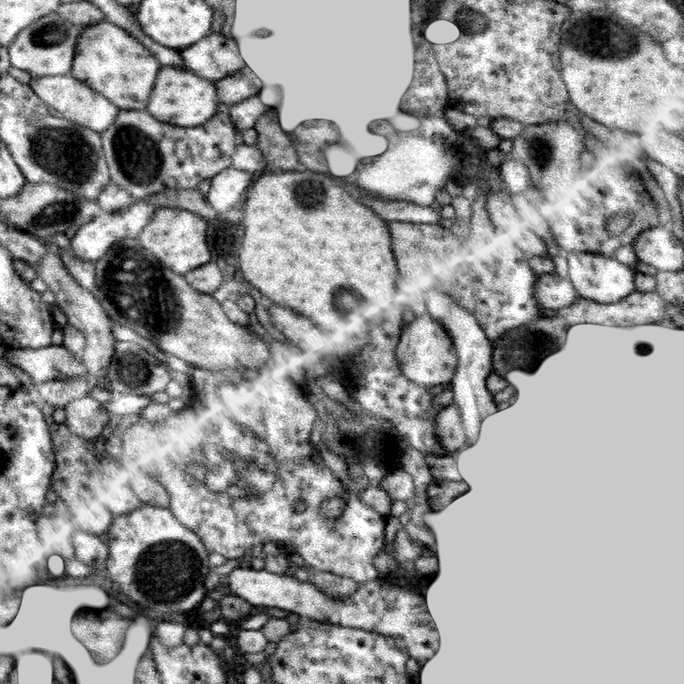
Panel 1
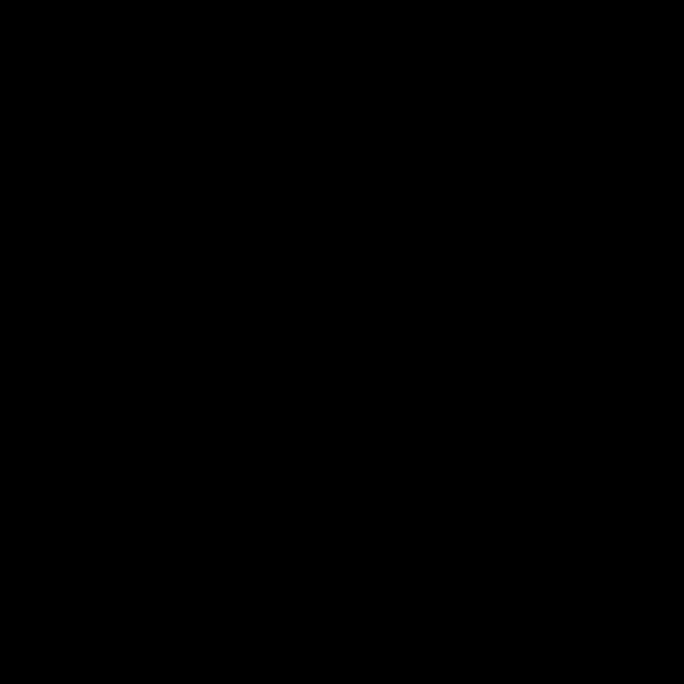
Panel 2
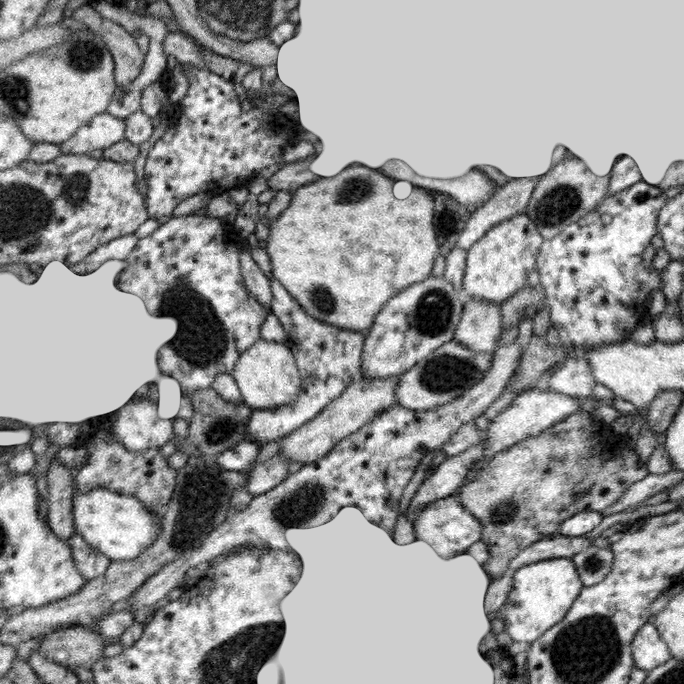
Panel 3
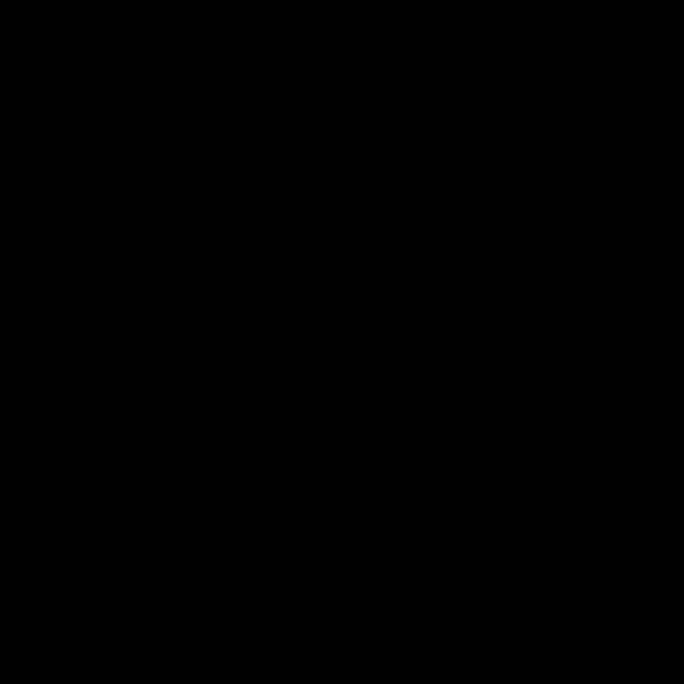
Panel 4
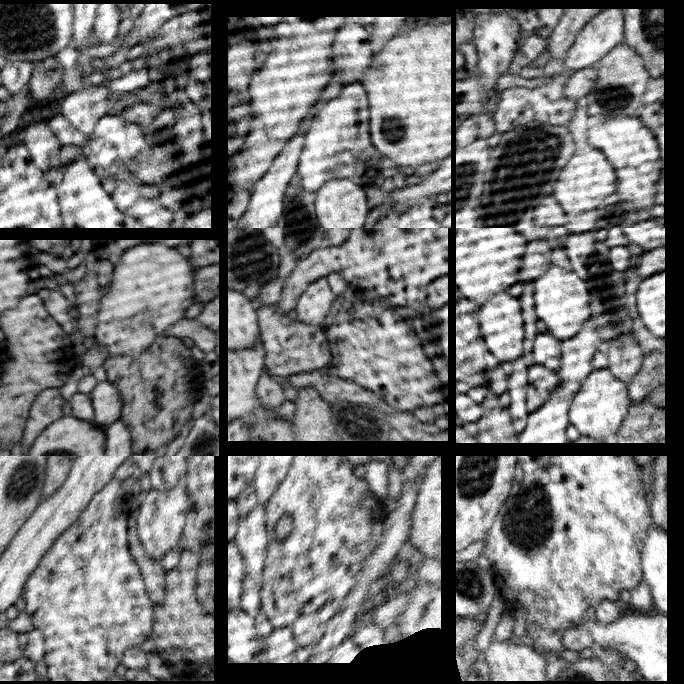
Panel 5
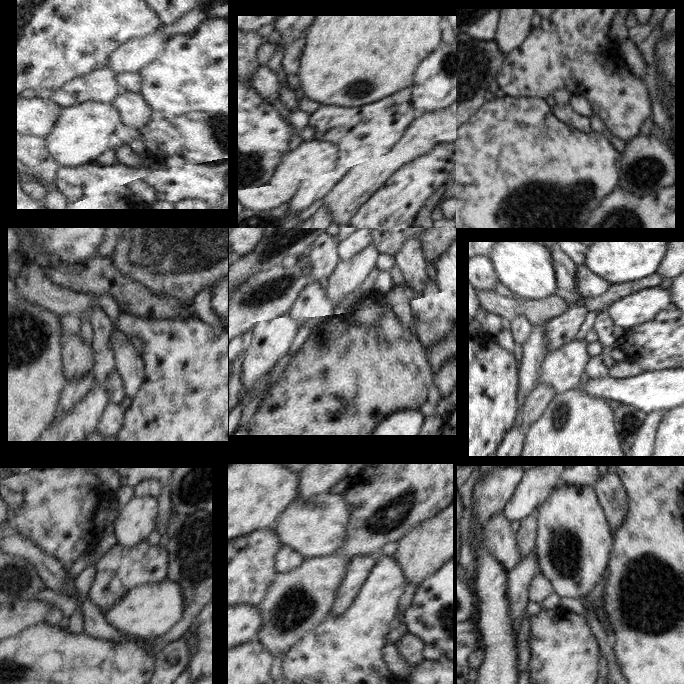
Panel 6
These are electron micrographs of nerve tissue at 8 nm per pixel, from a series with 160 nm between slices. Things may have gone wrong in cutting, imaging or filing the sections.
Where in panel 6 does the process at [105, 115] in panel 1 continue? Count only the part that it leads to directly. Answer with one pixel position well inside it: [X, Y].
[311, 525]

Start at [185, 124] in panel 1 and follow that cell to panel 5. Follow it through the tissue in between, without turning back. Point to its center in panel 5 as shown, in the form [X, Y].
[500, 324]

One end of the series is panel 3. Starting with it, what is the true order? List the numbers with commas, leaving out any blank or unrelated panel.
3, 6, 5, 1

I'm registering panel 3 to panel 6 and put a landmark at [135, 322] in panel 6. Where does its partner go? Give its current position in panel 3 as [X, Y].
[181, 65]

